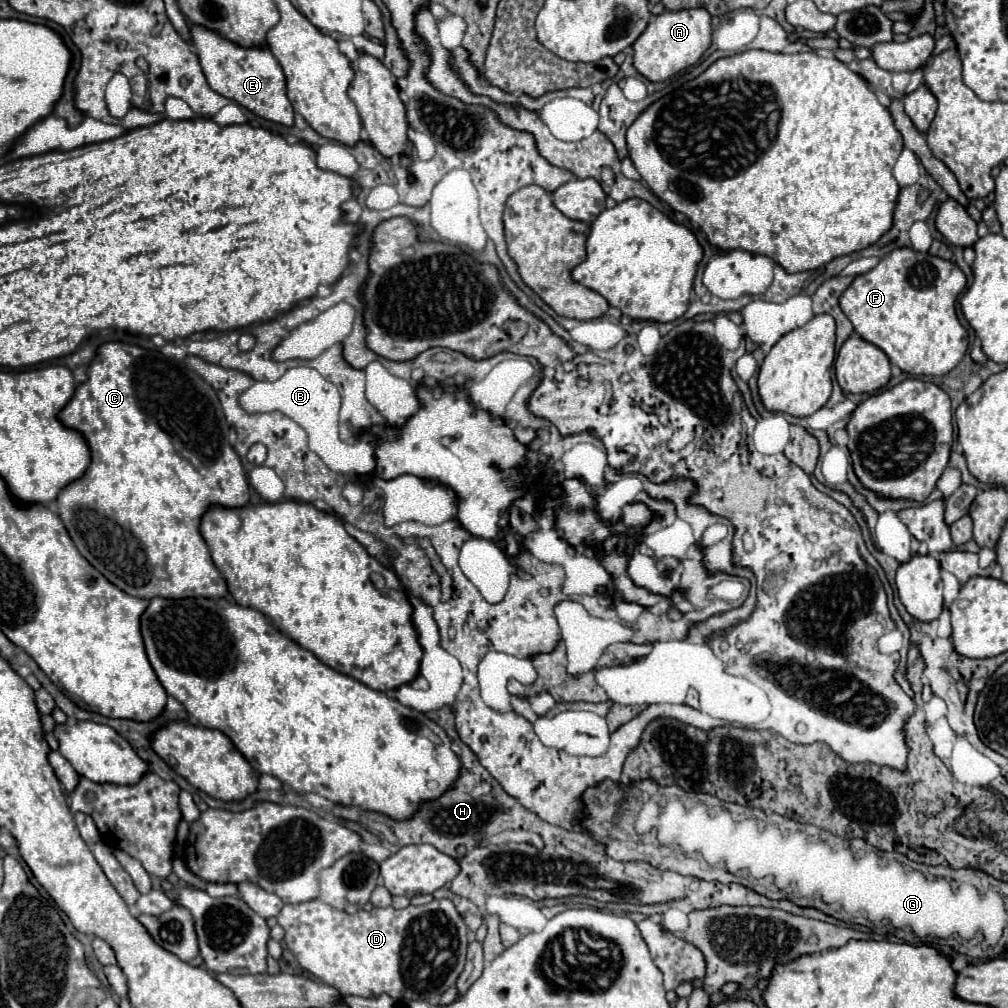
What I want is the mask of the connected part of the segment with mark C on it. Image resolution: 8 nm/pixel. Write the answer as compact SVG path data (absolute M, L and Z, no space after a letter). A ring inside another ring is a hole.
M123 342L103 344L87 374L89 380L77 386L75 396L59 414L65 426L85 434L91 448L91 466L85 476L57 496L59 518L77 550L111 584L135 598L225 598L227 582L211 560L199 524L211 506L247 506L249 484L227 440L229 424L215 390L177 360Z

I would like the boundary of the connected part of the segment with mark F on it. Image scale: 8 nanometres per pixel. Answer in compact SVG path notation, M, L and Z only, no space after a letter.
M895 248L871 272L859 274L839 302L855 332L879 346L891 364L913 376L945 376L961 362L969 346L967 330L955 312L955 300L965 286L967 278L957 264L929 252Z

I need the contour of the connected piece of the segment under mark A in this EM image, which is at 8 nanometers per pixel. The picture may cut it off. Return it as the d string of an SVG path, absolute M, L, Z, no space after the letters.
M705 8L689 10L665 10L655 16L645 32L635 40L635 68L651 82L665 80L675 72L693 66L703 52L711 46L711 14Z

